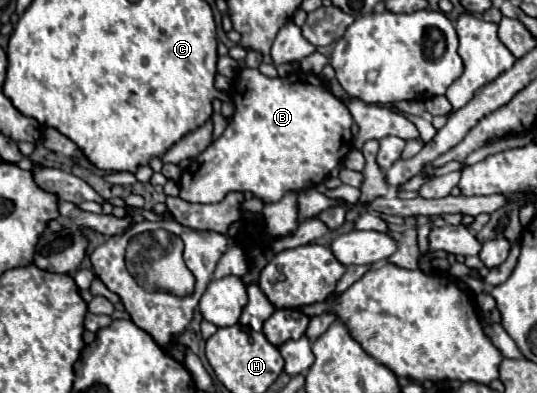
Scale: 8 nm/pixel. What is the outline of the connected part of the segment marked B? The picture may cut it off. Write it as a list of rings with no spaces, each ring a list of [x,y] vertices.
[[[241,69],[233,87],[229,89],[229,95],[233,99],[235,113],[227,129],[181,173],[179,197],[185,201],[217,203],[231,191],[251,191],[265,203],[275,203],[291,189],[297,191],[305,189],[307,185],[317,185],[325,181],[325,177],[329,177],[329,173],[347,157],[353,147],[353,117],[347,111],[347,105],[327,89],[321,77],[303,71],[293,71],[283,79],[269,79],[257,69]]]

